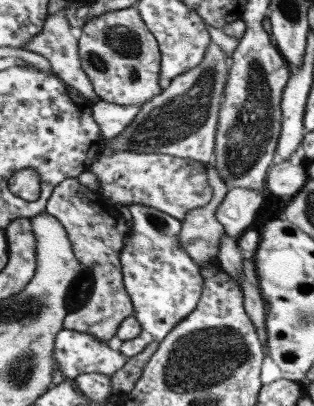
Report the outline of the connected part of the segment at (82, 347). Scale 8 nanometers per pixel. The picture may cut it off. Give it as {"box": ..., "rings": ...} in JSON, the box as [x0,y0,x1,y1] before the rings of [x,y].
{"box":[53,328,128,381],"rings":[[[64,328],[54,338],[53,358],[54,370],[62,373],[64,381],[92,372],[112,376],[128,360],[118,351],[110,350],[106,343],[100,343],[88,334]]]}

